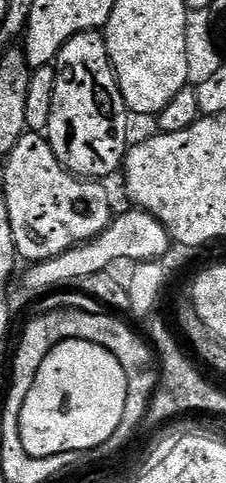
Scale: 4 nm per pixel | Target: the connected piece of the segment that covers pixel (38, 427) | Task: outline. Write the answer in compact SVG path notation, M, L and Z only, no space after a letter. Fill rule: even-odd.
M65 341L59 343L43 359L43 367L39 367L39 375L35 375L35 383L31 383L31 391L27 391L27 399L23 399L23 411L19 415L19 435L23 439L23 447L27 455L32 457L54 457L63 452L81 452L84 455L95 451L123 423L123 411L127 402L127 377L119 361L103 346L85 341Z

